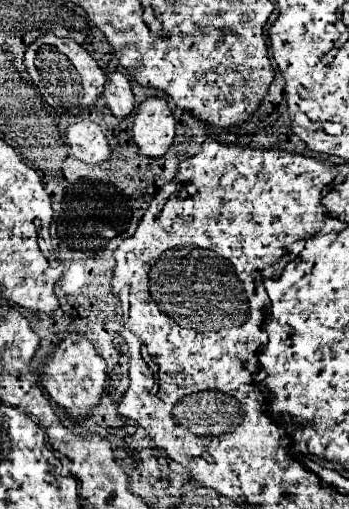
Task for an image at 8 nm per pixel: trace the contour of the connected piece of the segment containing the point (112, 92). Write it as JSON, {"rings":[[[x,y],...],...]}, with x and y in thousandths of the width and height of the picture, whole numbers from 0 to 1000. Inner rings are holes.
{"rings":[[[352,143],[307,147],[295,194],[335,234],[358,234],[387,214],[387,194],[370,171],[370,155]]]}

